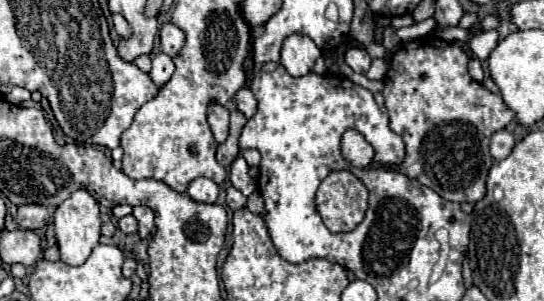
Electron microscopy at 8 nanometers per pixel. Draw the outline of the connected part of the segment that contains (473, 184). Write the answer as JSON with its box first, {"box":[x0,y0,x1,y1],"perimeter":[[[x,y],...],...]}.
{"box":[385,35,515,203],"perimeter":[[[425,35],[409,41],[401,47],[391,59],[389,71],[385,75],[385,107],[389,109],[391,125],[397,135],[405,141],[405,161],[399,165],[399,171],[411,179],[417,179],[421,185],[431,187],[445,201],[457,203],[477,203],[485,195],[487,171],[493,165],[489,153],[489,139],[495,131],[507,127],[515,121],[515,113],[503,103],[501,95],[491,93],[481,83],[471,79],[467,73],[467,53],[453,43],[447,43],[435,35]]]}

